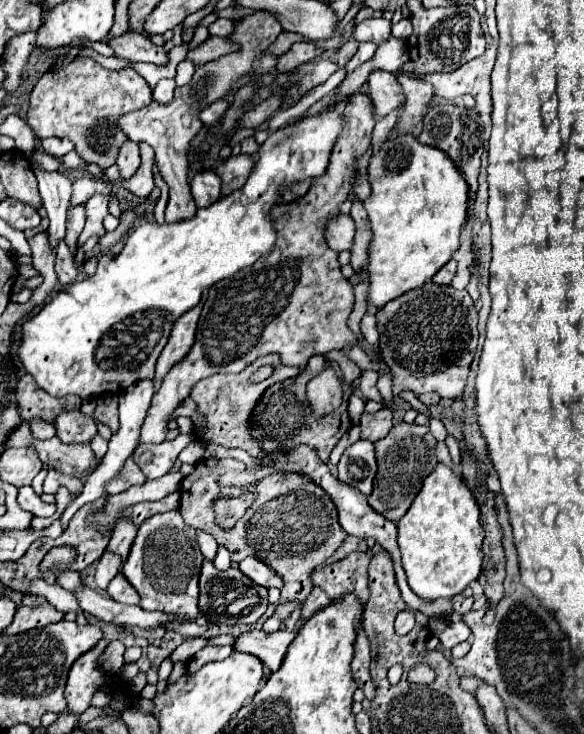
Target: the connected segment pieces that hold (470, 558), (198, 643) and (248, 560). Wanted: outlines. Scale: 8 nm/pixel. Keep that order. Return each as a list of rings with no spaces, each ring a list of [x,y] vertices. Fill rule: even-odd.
[[[438,464],[424,480],[408,512],[398,520],[402,568],[412,592],[426,600],[460,594],[482,572],[482,540],[484,530],[474,494],[452,468]]]
[[[200,636],[200,638],[190,638],[186,642],[182,642],[170,656],[172,656],[172,662],[176,660],[182,660],[182,658],[192,658],[198,650],[202,650],[206,644],[210,642],[210,638],[206,636]]]
[[[246,556],[240,564],[238,564],[238,570],[242,574],[248,574],[248,578],[264,588],[282,588],[284,586],[284,580],[270,568],[266,566],[262,560],[254,558],[254,556]]]

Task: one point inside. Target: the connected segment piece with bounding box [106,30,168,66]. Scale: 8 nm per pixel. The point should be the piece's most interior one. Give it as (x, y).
(134, 47)

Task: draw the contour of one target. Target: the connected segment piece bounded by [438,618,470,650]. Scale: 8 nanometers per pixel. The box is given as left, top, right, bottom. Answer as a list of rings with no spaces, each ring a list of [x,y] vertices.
[[[454,618],[454,622],[438,636],[438,640],[444,650],[450,650],[456,644],[468,640],[468,636],[470,636],[470,628],[460,618]]]

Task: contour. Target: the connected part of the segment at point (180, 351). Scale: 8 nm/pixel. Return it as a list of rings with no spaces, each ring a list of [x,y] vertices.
[[[196,304],[192,310],[188,310],[186,314],[182,314],[174,322],[170,338],[168,338],[168,344],[164,346],[164,350],[162,350],[160,358],[158,358],[158,364],[156,364],[156,376],[158,378],[162,378],[192,348],[200,310],[202,310],[202,304]]]

